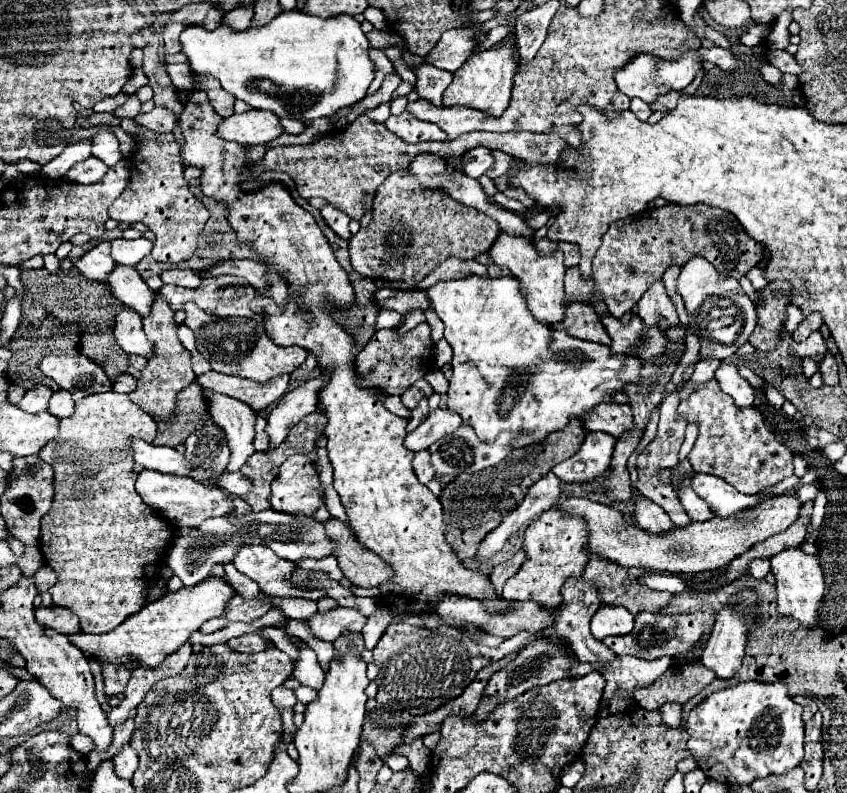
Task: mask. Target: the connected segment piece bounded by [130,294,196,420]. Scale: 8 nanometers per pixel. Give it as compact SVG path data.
M160 294L154 296L152 310L144 318L144 332L148 338L152 338L156 342L156 350L160 350L160 354L156 358L152 358L152 362L148 362L148 366L144 368L144 372L138 380L138 388L130 394L130 398L146 414L168 420L172 416L172 410L176 404L176 394L180 392L180 388L190 386L196 380L196 374L192 372L192 366L190 366L190 354L184 354L184 346L178 340L178 326L174 322L174 312L170 310L168 302Z

